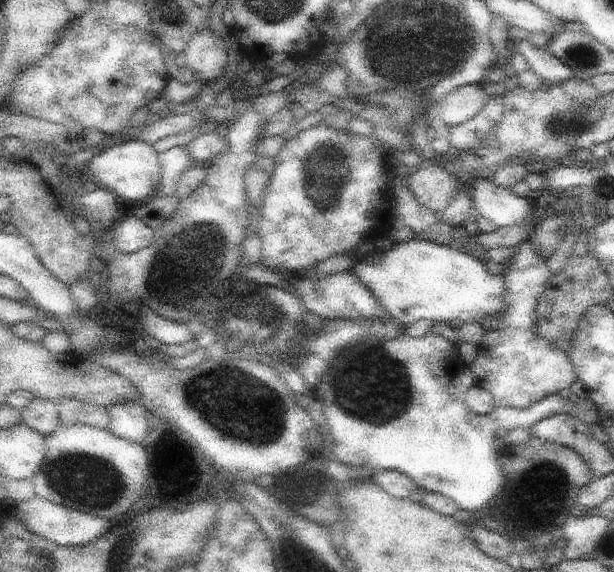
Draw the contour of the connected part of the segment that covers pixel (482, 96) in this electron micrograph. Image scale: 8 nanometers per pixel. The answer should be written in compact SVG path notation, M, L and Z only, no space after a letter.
M478 85L461 86L438 100L440 117L448 126L457 125L474 118L487 103L487 92Z

